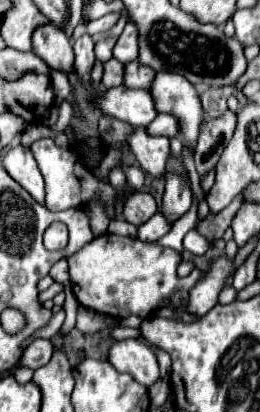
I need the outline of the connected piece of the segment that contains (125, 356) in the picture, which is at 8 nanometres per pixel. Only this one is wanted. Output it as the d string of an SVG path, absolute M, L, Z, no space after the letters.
M138 338L112 342L108 362L118 372L132 374L144 386L152 386L158 380L158 360L146 342Z

